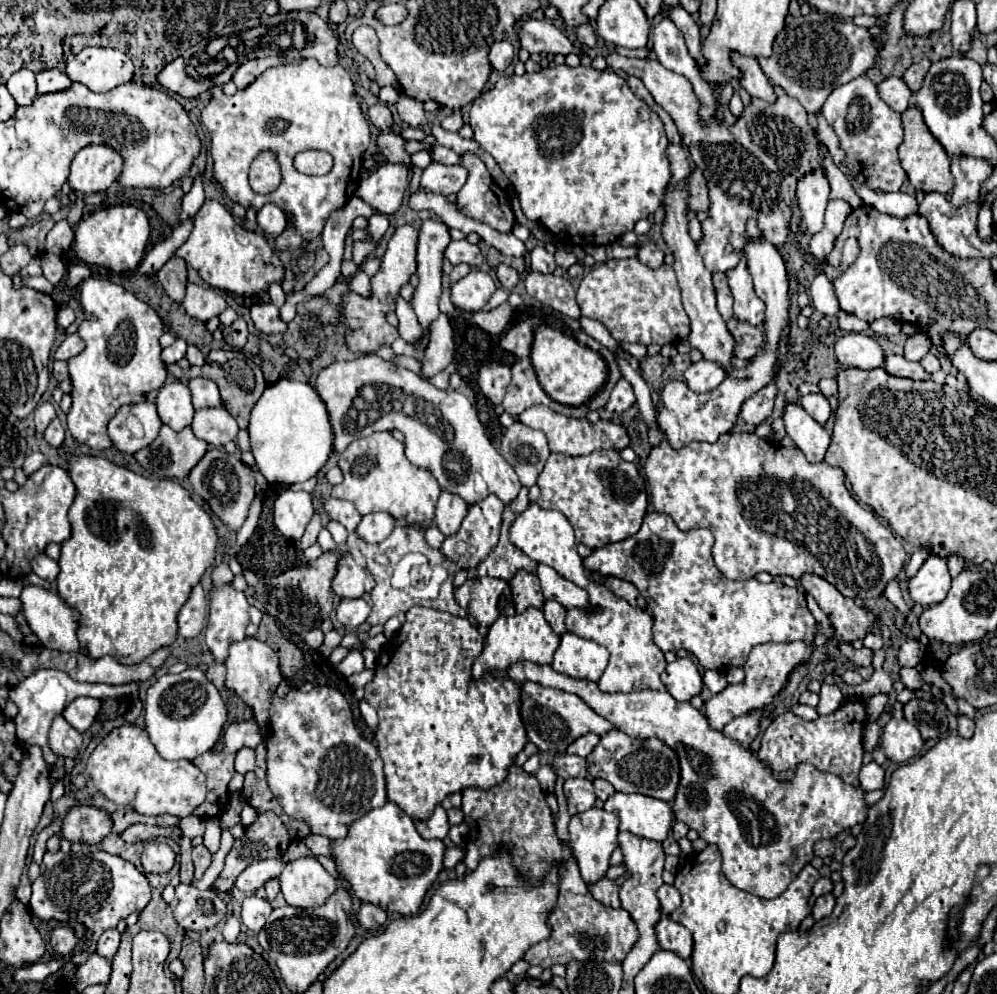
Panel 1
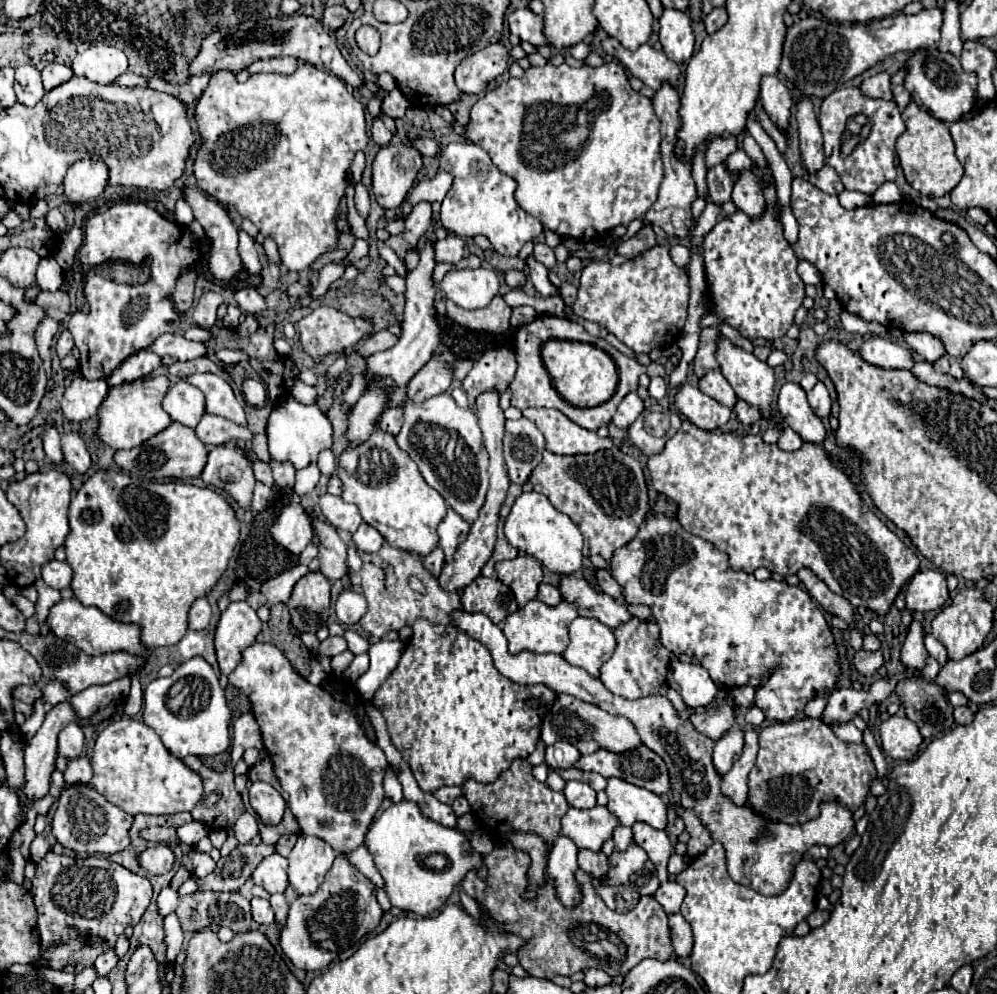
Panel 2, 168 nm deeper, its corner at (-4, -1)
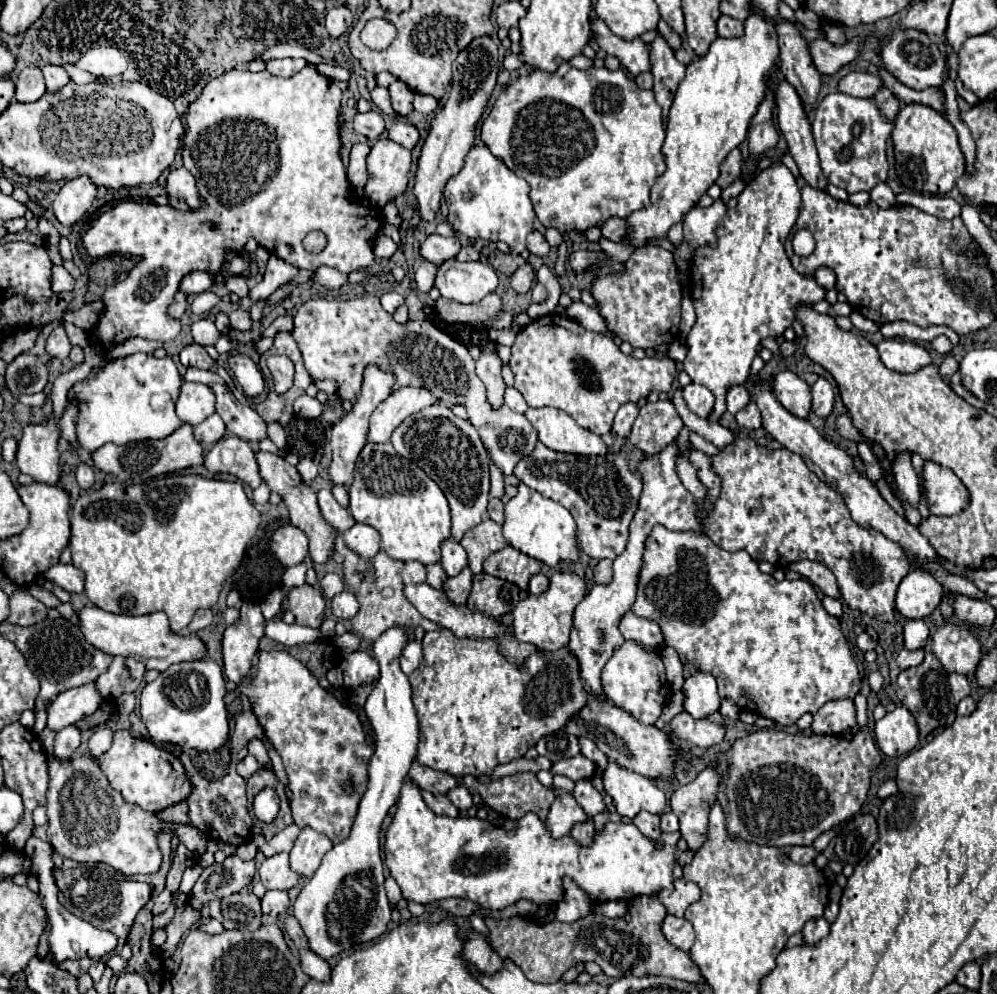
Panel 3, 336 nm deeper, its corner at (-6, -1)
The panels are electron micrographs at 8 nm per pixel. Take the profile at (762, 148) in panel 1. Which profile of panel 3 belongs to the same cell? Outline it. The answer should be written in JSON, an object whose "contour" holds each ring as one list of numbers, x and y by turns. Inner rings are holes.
{"contour":[[596,16,590,20,590,28,594,34,596,44,610,56,616,56,620,64,634,76,650,70,648,60,648,44,644,44,640,38,636,40,622,40,620,36,612,34,610,28]]}

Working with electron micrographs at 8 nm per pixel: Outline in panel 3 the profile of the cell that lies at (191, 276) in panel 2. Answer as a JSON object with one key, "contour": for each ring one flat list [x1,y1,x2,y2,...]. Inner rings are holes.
{"contour":[[176,292,174,300,172,300,170,308,168,308,168,316,172,316,172,318,180,318,180,316,184,314,184,310,186,310,186,294]]}

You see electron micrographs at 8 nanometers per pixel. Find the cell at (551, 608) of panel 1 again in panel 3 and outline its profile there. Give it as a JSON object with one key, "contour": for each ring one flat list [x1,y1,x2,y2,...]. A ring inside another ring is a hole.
{"contour":[[534,574,530,578,530,584,528,584,530,594,542,594,546,588,548,588,548,578,544,574]]}

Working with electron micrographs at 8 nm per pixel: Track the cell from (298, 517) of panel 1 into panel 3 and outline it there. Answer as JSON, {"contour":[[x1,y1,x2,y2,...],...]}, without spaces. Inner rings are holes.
{"contour":[[288,524,288,526,282,526,274,532,270,548,272,548,274,556,278,558,278,562,284,568,290,568,290,566,300,564,306,558,308,538,300,528]]}

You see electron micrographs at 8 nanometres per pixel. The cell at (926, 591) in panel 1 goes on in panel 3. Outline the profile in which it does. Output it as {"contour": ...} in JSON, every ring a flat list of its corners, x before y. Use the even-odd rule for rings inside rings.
{"contour":[[912,570,904,576,896,592,896,610,908,618,926,618,942,600,942,588,934,576]]}

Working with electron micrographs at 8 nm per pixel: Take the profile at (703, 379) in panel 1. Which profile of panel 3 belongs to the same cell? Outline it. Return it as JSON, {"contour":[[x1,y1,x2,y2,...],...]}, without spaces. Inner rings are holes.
{"contour":[[734,386,728,390,728,412,736,414,738,410,742,410,748,402,750,402,750,392,746,390,746,386]]}

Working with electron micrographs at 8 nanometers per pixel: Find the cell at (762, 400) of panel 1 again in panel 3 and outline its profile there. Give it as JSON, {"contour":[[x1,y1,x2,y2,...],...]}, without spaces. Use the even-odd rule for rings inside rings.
{"contour":[[750,402,746,408,742,408,738,414,736,414,736,422,738,426,746,428,746,430,756,430,762,426,762,418,760,418,760,412,758,412,758,406,754,402]]}

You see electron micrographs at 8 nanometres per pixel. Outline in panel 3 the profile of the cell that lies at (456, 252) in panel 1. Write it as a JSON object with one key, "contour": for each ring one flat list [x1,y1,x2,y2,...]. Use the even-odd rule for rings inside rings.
{"contour":[[430,234,422,244,420,244,420,254,424,260,432,262,432,264,442,264,448,258,456,258,460,250,460,240,456,236,444,238,438,234]]}

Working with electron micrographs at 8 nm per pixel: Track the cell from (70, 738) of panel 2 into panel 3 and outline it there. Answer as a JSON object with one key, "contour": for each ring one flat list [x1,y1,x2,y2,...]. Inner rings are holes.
{"contour":[[66,726,56,734,54,740,54,756,70,758,80,746,80,730,76,726]]}

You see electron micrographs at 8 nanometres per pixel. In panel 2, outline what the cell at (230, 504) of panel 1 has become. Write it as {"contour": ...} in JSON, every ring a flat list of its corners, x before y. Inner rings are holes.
{"contour":[[216,446,208,454,208,464,200,476,208,486,226,490,226,494,246,510,252,502,254,474,250,462,238,446]]}

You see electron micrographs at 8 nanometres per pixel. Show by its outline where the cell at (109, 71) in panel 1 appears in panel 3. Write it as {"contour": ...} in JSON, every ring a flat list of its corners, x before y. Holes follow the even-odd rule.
{"contour":[[102,46,88,50,76,66,90,72,96,78,110,78,122,74,126,70,126,64,126,56,116,46]]}

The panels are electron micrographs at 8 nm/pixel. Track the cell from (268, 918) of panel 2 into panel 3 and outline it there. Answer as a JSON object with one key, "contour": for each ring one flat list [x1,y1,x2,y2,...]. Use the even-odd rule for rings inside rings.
{"contour":[[268,890,266,896,262,898,262,912,266,916,280,916,288,910,290,900,288,900,288,892,284,890]]}

